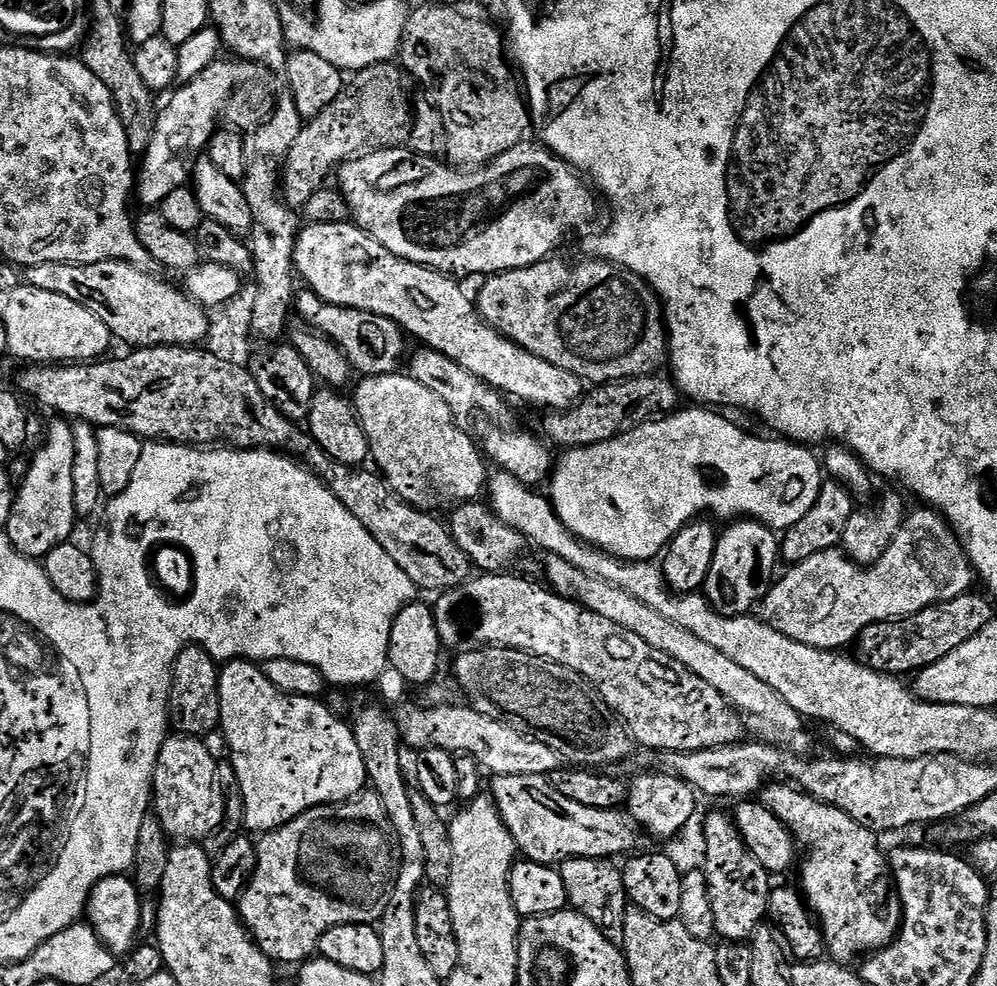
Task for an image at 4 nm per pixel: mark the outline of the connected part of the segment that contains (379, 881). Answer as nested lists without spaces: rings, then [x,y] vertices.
[[[371,790],[340,804],[311,808],[281,828],[263,833],[256,853],[258,866],[251,883],[240,895],[238,915],[253,942],[277,965],[300,966],[313,959],[320,947],[322,934],[334,926],[375,925],[384,917],[398,875],[398,840],[386,814],[386,806],[382,806],[382,798]]]

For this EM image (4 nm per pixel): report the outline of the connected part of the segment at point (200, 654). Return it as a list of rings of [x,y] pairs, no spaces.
[[[189,646],[183,648],[172,666],[172,685],[168,691],[168,719],[171,727],[181,736],[208,738],[212,731],[220,728],[220,669],[221,665],[205,648]]]

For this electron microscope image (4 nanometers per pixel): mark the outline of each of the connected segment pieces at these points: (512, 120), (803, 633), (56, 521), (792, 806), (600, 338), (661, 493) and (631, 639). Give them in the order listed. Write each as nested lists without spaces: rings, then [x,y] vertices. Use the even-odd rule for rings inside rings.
[[[420,4],[417,8],[415,5],[408,14],[398,60],[405,73],[411,79],[413,76],[424,87],[423,91],[433,95],[438,102],[438,109],[448,127],[446,152],[448,156],[452,155],[453,165],[483,166],[527,141],[524,139],[528,136],[528,127],[531,124],[533,127],[534,117],[521,81],[510,63],[505,33],[501,29],[499,32],[486,17],[475,16],[452,4]]]
[[[927,506],[921,509],[921,512],[916,512],[913,516],[911,513],[905,519],[886,554],[874,566],[856,564],[843,551],[831,548],[789,567],[789,572],[781,580],[779,577],[764,596],[760,606],[764,610],[763,617],[792,641],[836,652],[845,649],[842,647],[850,642],[855,643],[867,626],[913,616],[932,604],[941,604],[964,595],[973,587],[974,569],[964,553],[963,543],[952,525],[939,512]]]
[[[56,418],[48,428],[44,445],[36,452],[24,481],[19,481],[14,492],[7,533],[10,542],[18,551],[29,558],[43,558],[59,544],[73,539],[78,517],[74,506],[74,460],[76,443],[73,425],[67,419]]]
[[[788,782],[769,783],[759,793],[758,800],[787,826],[803,847],[804,844],[808,847],[808,857],[805,858],[804,869],[800,872],[799,887],[802,889],[803,899],[806,904],[808,900],[809,906],[813,908],[811,911],[823,931],[827,955],[833,961],[848,966],[853,963],[851,960],[859,961],[871,953],[887,948],[896,939],[902,927],[902,916],[899,911],[891,912],[888,909],[888,891],[893,891],[894,880],[890,875],[889,857],[880,853],[880,844],[876,841],[879,840],[877,833],[854,822],[850,814],[815,800],[808,792],[803,792],[801,788]]]
[[[584,258],[581,264],[567,264],[556,259],[539,260],[525,268],[487,277],[480,288],[480,300],[478,296],[484,320],[518,346],[530,350],[530,354],[538,354],[538,358],[570,370],[570,374],[592,386],[659,373],[669,359],[668,334],[660,297],[647,282],[607,260]]]
[[[688,406],[683,410],[677,410],[669,415],[661,416],[654,420],[648,420],[640,424],[634,430],[623,432],[621,436],[615,436],[612,440],[591,444],[585,448],[573,447],[568,450],[564,457],[555,461],[554,467],[550,473],[550,499],[553,510],[558,514],[560,521],[574,533],[578,539],[583,540],[585,544],[593,544],[594,547],[600,548],[620,560],[646,560],[655,561],[667,549],[668,543],[679,534],[684,527],[692,523],[693,520],[703,517],[704,512],[713,512],[718,519],[723,522],[735,522],[741,518],[757,520],[758,523],[764,524],[767,528],[773,530],[787,530],[792,528],[818,502],[820,488],[826,483],[825,473],[822,471],[821,461],[811,452],[811,447],[805,446],[800,442],[793,442],[787,438],[775,438],[776,440],[763,440],[760,436],[751,436],[748,432],[743,432],[738,425],[732,420],[727,420],[724,415],[716,410],[709,410],[704,406]]]
[[[476,574],[465,584],[459,584],[437,595],[434,600],[438,638],[445,649],[467,650],[469,648],[516,648],[531,656],[540,656],[555,664],[566,666],[583,676],[600,697],[608,703],[628,729],[633,741],[648,750],[661,752],[697,752],[727,744],[739,744],[745,739],[746,720],[710,682],[702,682],[686,666],[674,658],[654,650],[638,634],[630,634],[622,626],[594,614],[567,596],[543,583],[523,580],[512,574]]]

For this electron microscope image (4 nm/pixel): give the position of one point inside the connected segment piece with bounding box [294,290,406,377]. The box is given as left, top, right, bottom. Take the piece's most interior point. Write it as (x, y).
(373, 344)

